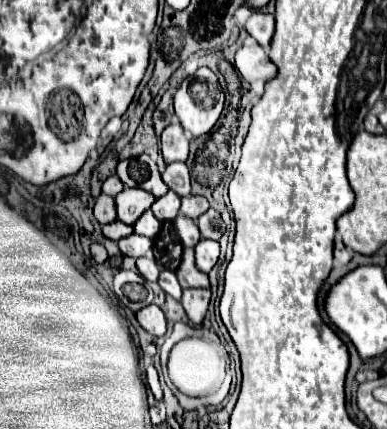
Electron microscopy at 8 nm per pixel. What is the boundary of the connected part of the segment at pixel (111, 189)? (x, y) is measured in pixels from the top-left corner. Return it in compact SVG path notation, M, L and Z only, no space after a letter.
M111 175L111 177L105 179L105 183L103 183L103 193L105 193L105 195L115 197L121 189L123 189L123 183L121 183L121 179L119 179L117 175Z

